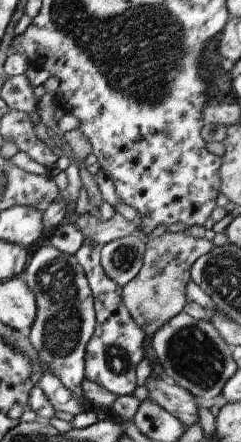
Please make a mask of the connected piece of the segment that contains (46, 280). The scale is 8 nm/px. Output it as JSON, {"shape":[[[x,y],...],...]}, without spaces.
{"shape":[[[52,244],[40,247],[30,263],[27,264],[21,275],[22,279],[27,283],[30,291],[34,294],[37,303],[36,317],[30,326],[30,334],[28,335],[32,347],[38,352],[39,368],[32,373],[32,383],[37,385],[46,372],[53,372],[55,376],[72,392],[72,395],[84,404],[84,411],[89,406],[81,381],[85,378],[85,347],[95,330],[96,312],[94,307],[94,296],[89,286],[85,271],[77,262],[76,256],[72,254],[62,253]]]}

